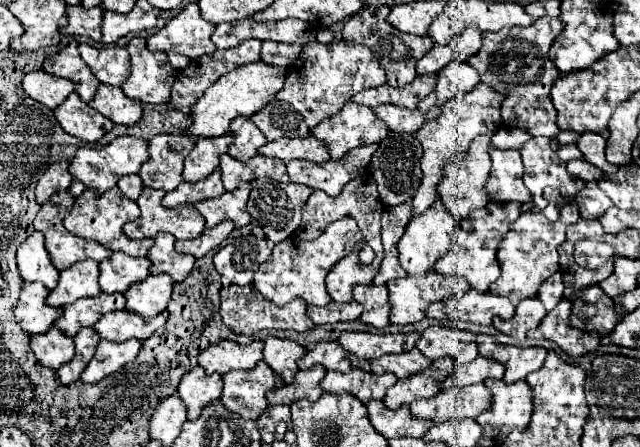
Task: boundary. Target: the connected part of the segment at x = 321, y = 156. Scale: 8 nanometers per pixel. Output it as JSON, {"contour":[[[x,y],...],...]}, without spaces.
{"contour":[[[310,133],[310,137],[304,137],[304,139],[282,137],[278,141],[270,141],[262,149],[258,149],[258,155],[278,157],[284,163],[288,163],[292,159],[308,159],[308,161],[324,163],[330,159],[330,153],[326,153],[326,145],[322,145],[322,141],[318,141],[318,139],[314,139],[312,133]]]}

